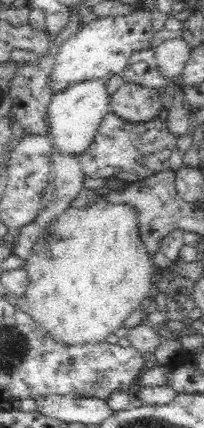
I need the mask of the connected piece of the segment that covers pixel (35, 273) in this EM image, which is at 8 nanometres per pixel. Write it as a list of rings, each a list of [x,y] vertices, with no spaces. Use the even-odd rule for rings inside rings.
[[[103,198],[97,200],[97,202],[85,206],[83,208],[70,207],[65,210],[62,214],[59,214],[53,222],[49,224],[42,238],[38,243],[33,246],[33,251],[29,259],[26,260],[25,272],[27,273],[28,285],[26,286],[26,291],[18,297],[16,305],[18,308],[27,315],[31,316],[31,319],[39,325],[39,329],[49,333],[55,340],[59,342],[65,342],[67,346],[75,346],[77,344],[87,344],[87,342],[105,342],[109,334],[114,334],[114,332],[123,327],[125,320],[134,312],[136,308],[139,307],[141,301],[147,296],[154,294],[155,285],[153,283],[153,271],[154,265],[152,264],[152,256],[147,252],[145,244],[141,241],[141,236],[139,234],[139,225],[137,222],[139,220],[139,213],[133,210],[133,208],[123,205],[123,204],[111,204],[109,201],[103,200]],[[51,244],[59,244],[63,250],[59,256],[55,256],[51,252]]]

